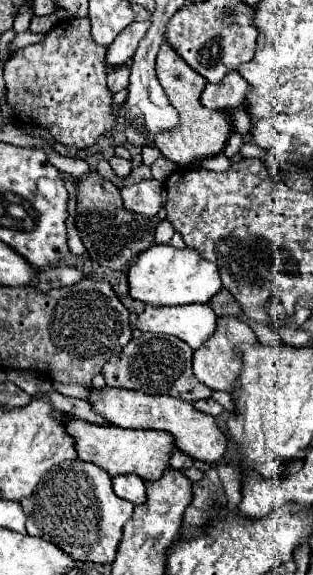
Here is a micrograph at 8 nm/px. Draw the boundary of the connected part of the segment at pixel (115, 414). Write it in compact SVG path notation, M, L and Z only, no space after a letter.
M117 387L93 389L89 393L89 405L95 413L99 413L105 421L115 427L129 429L161 429L173 435L173 443L179 451L187 453L193 459L215 463L223 457L227 449L227 437L217 427L211 415L205 415L193 407L193 403L175 399L171 395L145 395L143 391L125 391Z

